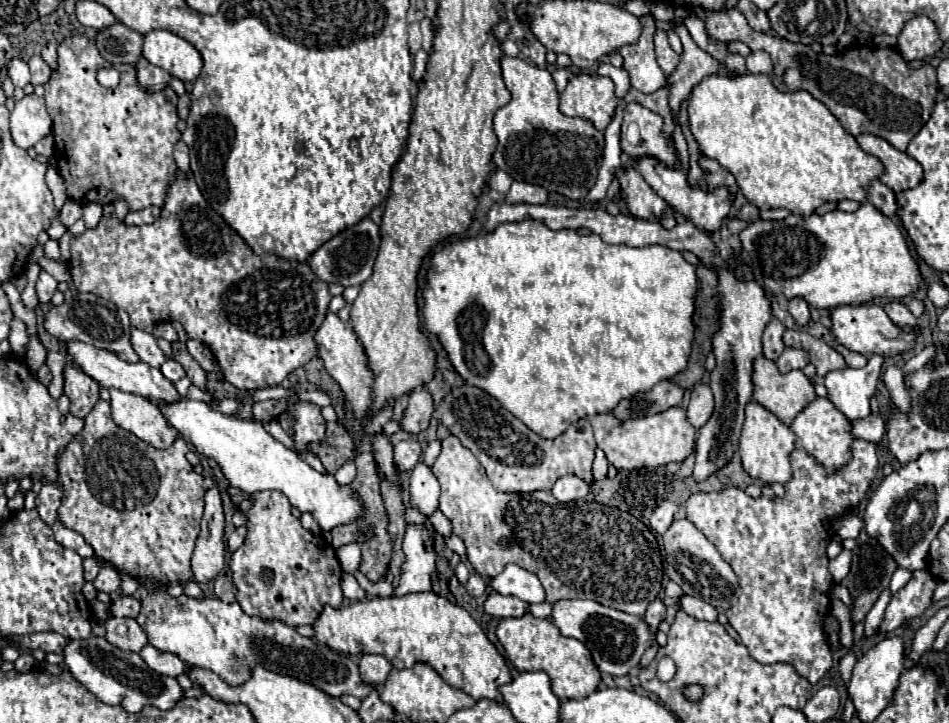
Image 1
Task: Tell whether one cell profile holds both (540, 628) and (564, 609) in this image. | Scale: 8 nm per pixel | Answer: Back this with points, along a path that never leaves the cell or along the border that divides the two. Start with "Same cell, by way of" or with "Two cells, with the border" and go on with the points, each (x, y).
Two cells, with the border (549, 618), (563, 636), (576, 638), (591, 651), (593, 660), (602, 673)

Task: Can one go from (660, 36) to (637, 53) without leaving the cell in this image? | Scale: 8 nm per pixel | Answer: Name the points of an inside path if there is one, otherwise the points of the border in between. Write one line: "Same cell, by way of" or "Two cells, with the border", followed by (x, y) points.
Two cells, with the border (656, 30), (654, 35), (656, 59), (659, 63), (659, 66), (661, 67), (661, 70), (664, 72), (664, 75), (668, 79)

